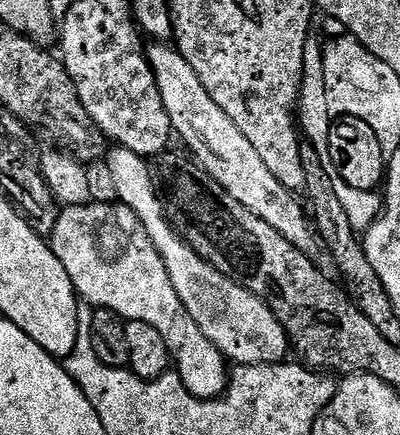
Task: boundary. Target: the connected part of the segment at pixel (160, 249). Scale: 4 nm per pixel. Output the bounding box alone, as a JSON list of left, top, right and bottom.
[105,146,289,365]

